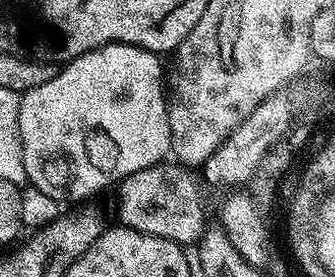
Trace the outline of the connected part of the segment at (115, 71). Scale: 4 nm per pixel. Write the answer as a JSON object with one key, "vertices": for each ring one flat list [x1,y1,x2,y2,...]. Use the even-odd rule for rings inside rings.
{"vertices":[[108,43,105,47,99,47,98,49,94,49,93,51,88,51,85,55,79,55,77,59,73,59,71,61,65,62,63,66,57,70,56,75,50,79,50,81,46,81,45,84,38,85,37,88,30,89,24,94,20,95,20,108,18,109,18,129,20,130,20,140,22,141,22,161,26,165,26,173,28,174,28,183,31,186,36,186,38,190,41,191,42,194,45,195,48,199,84,199,80,201,88,201,91,195,96,195,99,191,104,191,108,186,119,184,121,179,125,179,126,177,130,177,134,173,138,173,142,169,150,169,156,163,163,163,165,160,169,158,171,149,172,149,172,138,170,137,170,121,168,120,168,101,166,98,166,87,162,80,165,78,166,71,162,66,160,68,160,59,161,56,154,51,144,51,140,47,131,47,129,43]]}

